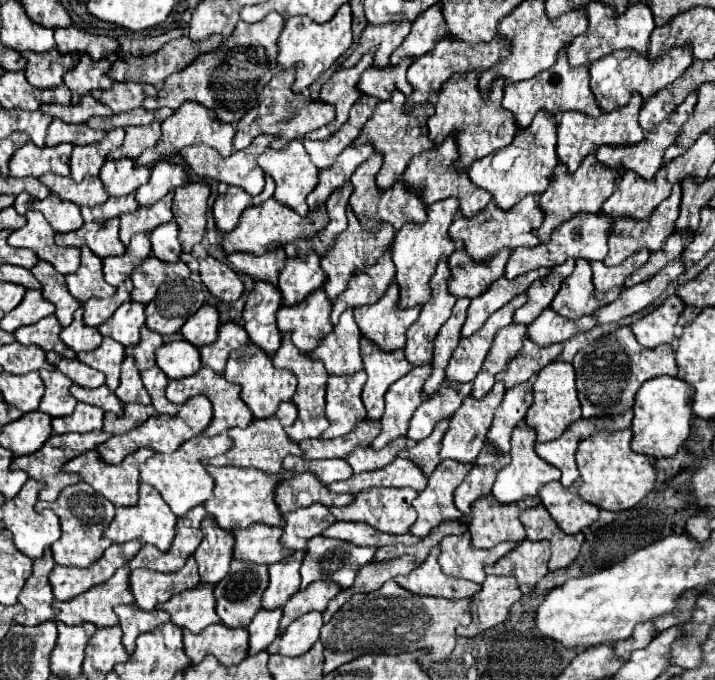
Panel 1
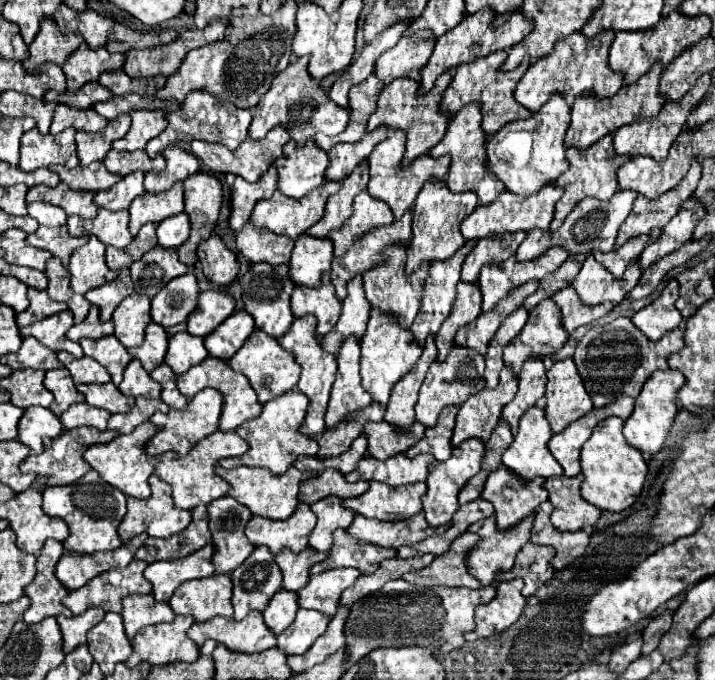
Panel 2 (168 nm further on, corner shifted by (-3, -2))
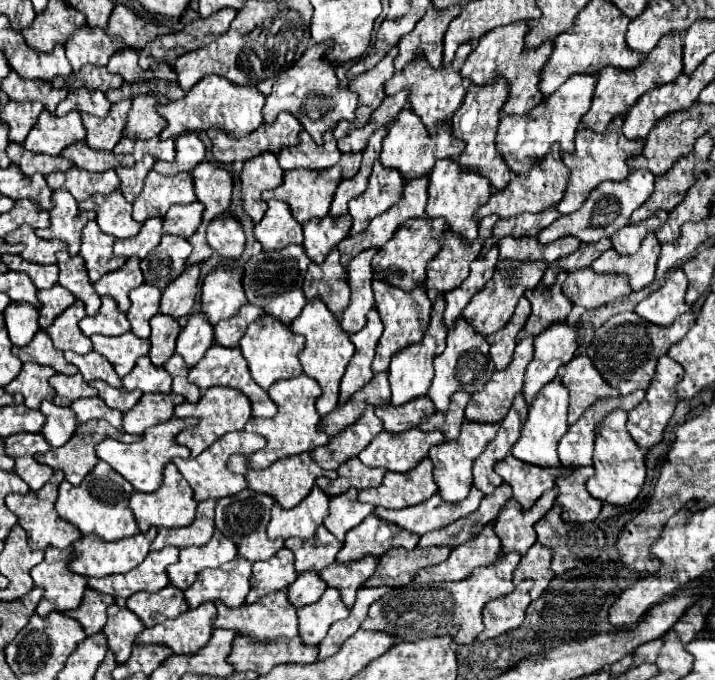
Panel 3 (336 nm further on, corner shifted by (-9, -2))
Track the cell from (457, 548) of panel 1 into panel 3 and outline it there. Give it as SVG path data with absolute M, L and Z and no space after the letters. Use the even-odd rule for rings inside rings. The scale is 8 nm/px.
M553 487L545 491L531 509L523 511L515 499L509 499L507 505L501 509L499 517L495 519L495 533L501 539L503 551L519 551L525 553L537 539L533 525L553 507L559 489Z

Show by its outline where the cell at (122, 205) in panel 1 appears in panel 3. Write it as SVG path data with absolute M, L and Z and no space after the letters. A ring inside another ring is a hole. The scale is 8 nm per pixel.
M145 155L139 163L135 163L133 167L119 167L117 175L121 179L121 193L125 195L125 199L129 203L135 201L135 197L139 195L139 191L143 189L143 181L147 171L153 169L155 159L151 155Z

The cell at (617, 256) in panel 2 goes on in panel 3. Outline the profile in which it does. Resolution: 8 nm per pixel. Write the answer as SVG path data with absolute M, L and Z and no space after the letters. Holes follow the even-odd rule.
M657 216L651 217L641 223L627 223L627 227L621 227L613 237L613 249L619 253L635 253L649 232L655 232L661 225Z

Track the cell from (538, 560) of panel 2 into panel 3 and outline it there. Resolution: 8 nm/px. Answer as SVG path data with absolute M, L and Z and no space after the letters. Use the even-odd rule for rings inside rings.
M535 543L519 561L513 581L525 581L525 579L533 579L535 585L531 587L529 595L531 599L537 599L545 587L549 585L549 581L555 577L555 573L551 571L551 551L547 551L547 547L543 547L541 543Z

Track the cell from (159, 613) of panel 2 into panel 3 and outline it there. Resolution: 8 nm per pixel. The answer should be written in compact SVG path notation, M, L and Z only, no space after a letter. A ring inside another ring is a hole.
M167 585L159 593L133 593L127 599L127 607L143 619L145 627L163 623L163 619L173 619L189 609L183 591L175 585Z

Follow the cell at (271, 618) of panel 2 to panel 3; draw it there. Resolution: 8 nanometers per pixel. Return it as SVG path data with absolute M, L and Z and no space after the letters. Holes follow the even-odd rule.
M303 571L295 579L295 583L291 583L287 593L289 593L291 603L299 609L303 605L315 603L323 595L325 589L327 589L327 583L321 579L317 571Z

